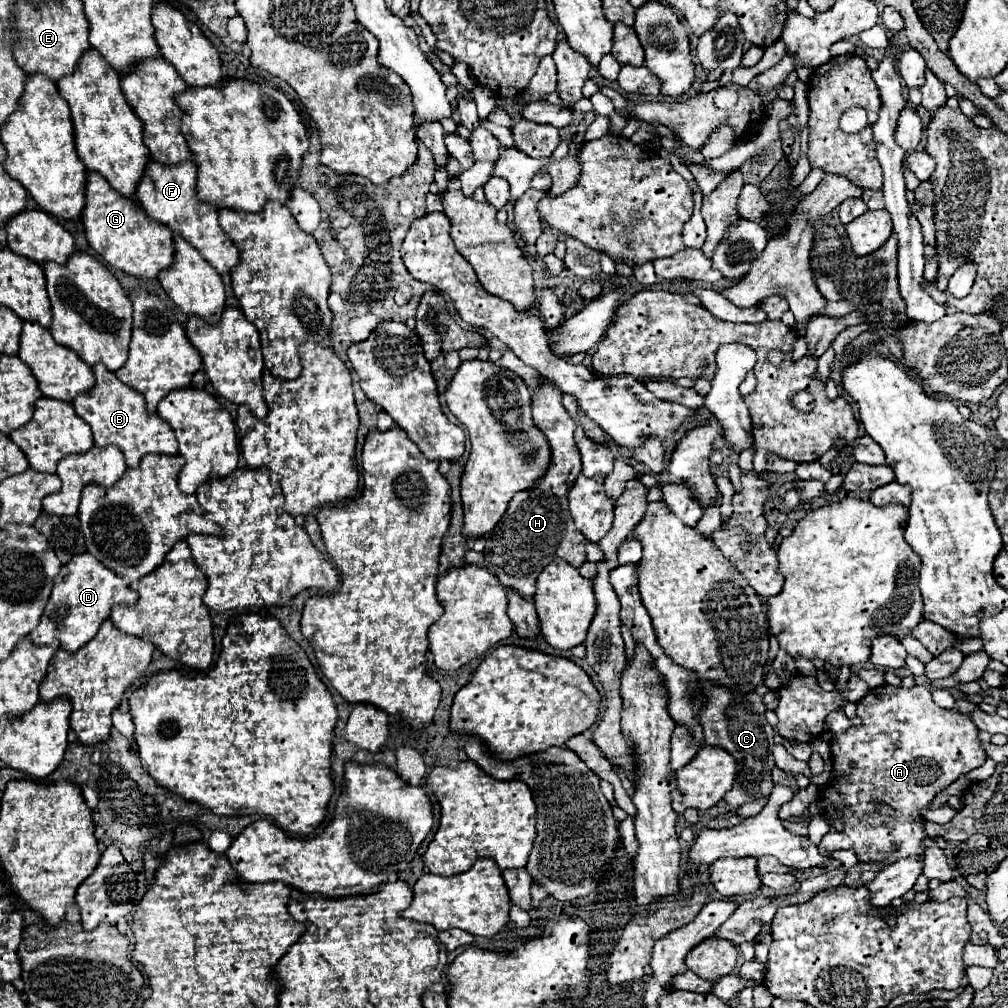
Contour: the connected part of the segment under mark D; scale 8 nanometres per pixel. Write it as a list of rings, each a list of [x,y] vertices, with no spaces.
[[[89,552],[73,556],[57,574],[51,598],[47,602],[47,606],[55,606],[53,620],[59,630],[57,638],[61,646],[69,652],[75,652],[85,646],[97,634],[99,626],[109,618],[111,602],[115,604],[115,600],[117,604],[131,606],[137,602],[137,592],[123,584],[123,580],[119,580],[119,576],[115,576],[115,572],[111,572],[107,566],[99,564],[99,560],[95,560],[95,556],[91,556]]]

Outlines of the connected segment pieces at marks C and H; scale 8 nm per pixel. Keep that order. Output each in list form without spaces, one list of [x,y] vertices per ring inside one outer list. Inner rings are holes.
[[[705,684],[707,704],[699,716],[699,724],[703,724],[703,744],[713,748],[727,750],[735,762],[737,762],[737,778],[733,782],[731,792],[725,794],[725,802],[737,810],[739,806],[753,802],[757,798],[769,798],[773,790],[773,778],[771,770],[775,766],[773,762],[773,728],[765,720],[765,704],[761,696],[749,694],[749,696],[733,696],[727,688]]]
[[[545,380],[545,384],[541,384],[533,396],[533,422],[551,444],[551,466],[535,488],[515,494],[501,522],[485,536],[485,560],[481,562],[481,566],[497,576],[505,588],[515,588],[515,592],[529,598],[535,596],[535,580],[539,572],[543,572],[553,558],[563,558],[575,568],[587,562],[585,536],[575,528],[567,506],[571,484],[575,484],[577,476],[581,474],[581,458],[573,440],[575,420],[563,408],[559,388],[549,380]]]

